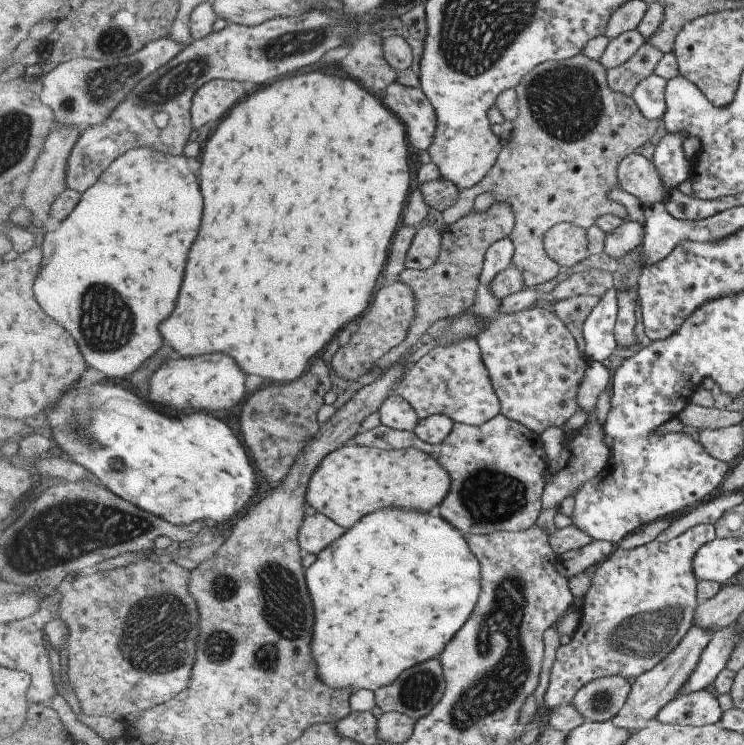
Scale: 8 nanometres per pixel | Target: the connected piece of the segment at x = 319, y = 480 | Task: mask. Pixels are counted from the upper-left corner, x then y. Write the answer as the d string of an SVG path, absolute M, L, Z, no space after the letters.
M353 441L343 448L329 452L321 466L317 468L308 487L308 504L316 509L317 513L324 513L330 520L345 529L351 529L363 516L383 510L383 508L417 508L421 512L431 512L439 508L452 491L452 477L441 466L437 455L431 456L419 448L409 450L382 450L360 446Z

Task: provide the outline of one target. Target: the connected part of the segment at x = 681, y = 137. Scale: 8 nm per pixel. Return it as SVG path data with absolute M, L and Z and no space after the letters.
M667 131L656 145L652 161L663 178L665 190L673 190L683 184L692 172L693 166L685 158L685 148L683 148L687 136L689 136L687 132L673 134Z

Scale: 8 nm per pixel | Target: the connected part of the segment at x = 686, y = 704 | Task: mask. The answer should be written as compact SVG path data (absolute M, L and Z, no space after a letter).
M703 690L678 696L656 717L664 724L703 727L720 724L723 710L713 694Z

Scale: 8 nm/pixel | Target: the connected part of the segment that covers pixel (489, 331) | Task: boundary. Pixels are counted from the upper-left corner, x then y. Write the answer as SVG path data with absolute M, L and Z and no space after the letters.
M510 238L499 240L489 248L487 252L484 272L481 272L479 288L477 288L477 301L473 304L473 312L481 324L485 324L483 330L479 330L477 343L480 345L484 356L485 365L488 366L488 372L492 378L493 388L501 400L501 414L507 416L510 420L515 420L523 424L531 431L537 434L543 434L551 426L563 428L569 418L579 412L579 388L581 380L585 379L585 372L588 372L591 360L587 358L585 352L581 352L577 344L576 337L569 331L569 328L563 324L561 318L556 312L549 312L543 308L531 308L520 312L503 312L503 299L493 296L491 284L499 272L503 272L513 265L515 255L515 246Z

